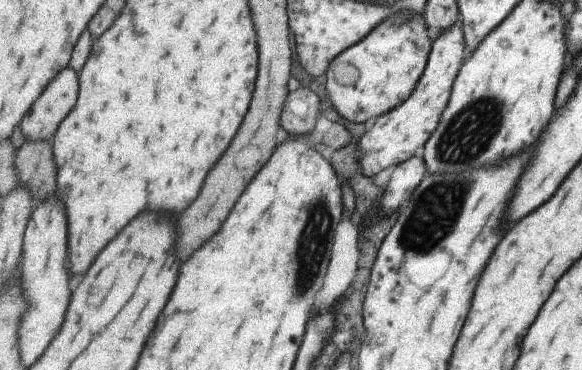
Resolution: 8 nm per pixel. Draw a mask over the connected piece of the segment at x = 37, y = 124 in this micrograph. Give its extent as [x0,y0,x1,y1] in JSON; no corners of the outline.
[20,68,80,140]

